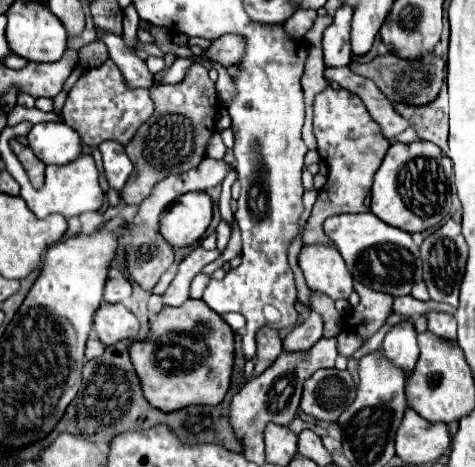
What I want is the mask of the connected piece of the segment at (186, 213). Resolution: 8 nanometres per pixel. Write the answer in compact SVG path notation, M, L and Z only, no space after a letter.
M187 192L159 220L159 232L173 248L199 242L213 218L213 200L205 192Z

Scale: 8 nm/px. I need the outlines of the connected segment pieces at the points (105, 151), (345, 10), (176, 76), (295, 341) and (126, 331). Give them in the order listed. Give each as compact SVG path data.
M103 142L99 146L99 150L103 154L103 168L105 168L105 176L111 184L111 188L123 190L123 186L133 170L133 164L131 164L129 156L125 154L125 148L115 142Z
M343 4L323 34L323 62L327 68L351 62L351 18L353 8Z
M177 58L168 70L167 74L163 77L163 80L161 80L161 84L175 84L180 82L189 65L191 65L191 61L189 59Z
M311 312L301 324L297 324L283 340L283 350L307 350L315 340L323 336L323 316Z
M103 302L95 314L93 324L99 340L105 346L111 346L119 340L135 338L139 332L139 320L137 316L127 310L123 304L107 304Z

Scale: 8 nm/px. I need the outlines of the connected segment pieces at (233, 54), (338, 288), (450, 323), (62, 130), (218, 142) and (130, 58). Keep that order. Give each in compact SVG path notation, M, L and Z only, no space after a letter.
M225 34L217 40L211 42L211 46L207 48L205 56L223 64L225 68L241 62L243 58L243 50L245 50L245 38L239 36L239 34Z
M305 246L299 254L299 266L307 286L329 294L333 300L349 298L353 292L353 276L345 260L331 246Z
M427 312L427 320L429 320L429 330L433 334L437 334L443 340L455 342L457 324L455 324L455 318L451 314L445 314L445 312Z
M65 122L35 124L27 138L35 156L45 164L69 164L83 154L79 134Z
M214 132L207 144L206 156L219 160L223 158L225 152L226 146L224 145L220 134Z
M97 34L99 40L105 42L105 46L109 48L109 58L119 66L119 70L123 72L123 78L129 86L137 88L151 88L153 86L153 74L149 72L145 60L141 60L127 44L121 36L117 34Z

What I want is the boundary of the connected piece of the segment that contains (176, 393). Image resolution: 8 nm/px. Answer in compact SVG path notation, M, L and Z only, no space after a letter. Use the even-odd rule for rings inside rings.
M189 298L181 306L163 306L163 310L157 314L157 318L151 322L151 334L147 340L133 342L129 346L131 360L135 364L135 370L139 372L143 392L155 408L163 412L171 412L175 408L185 408L191 404L219 404L223 396L227 394L233 364L235 364L235 334L231 326L215 312L211 310L203 300ZM167 334L183 334L183 340L201 340L205 344L207 356L197 362L191 370L175 370L169 372L169 364L159 364L157 358L157 344Z

